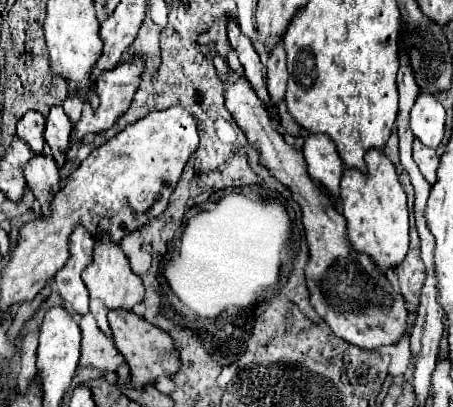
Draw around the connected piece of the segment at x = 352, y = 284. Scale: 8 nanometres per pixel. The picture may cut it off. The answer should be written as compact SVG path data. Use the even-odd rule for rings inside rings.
M228 20L228 40L232 48L238 52L240 64L248 80L240 74L240 70L230 68L222 56L214 54L216 72L224 84L224 102L226 102L228 112L236 120L236 124L246 134L248 142L258 148L260 164L268 168L270 176L274 176L280 184L284 184L290 190L292 198L300 204L304 234L306 234L306 242L310 250L310 260L306 264L306 280L308 280L310 302L314 310L324 318L324 322L332 328L332 332L338 338L350 344L356 344L368 350L396 344L402 338L406 324L408 324L408 310L404 306L400 292L392 288L388 278L382 272L378 272L378 268L368 256L358 254L348 246L344 216L334 208L332 200L320 190L320 186L308 176L306 160L302 152L290 146L284 140L284 136L278 132L276 104L270 102L270 96L266 90L266 68L260 62L260 56L256 54L252 42L242 34L236 20ZM262 100L272 110L272 118Z

